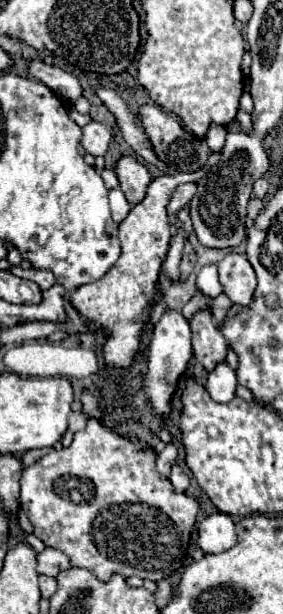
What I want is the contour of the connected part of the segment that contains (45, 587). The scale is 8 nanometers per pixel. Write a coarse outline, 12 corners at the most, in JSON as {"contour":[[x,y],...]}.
{"contour":[[39,576],[43,598],[51,598],[57,590],[55,578]]}

